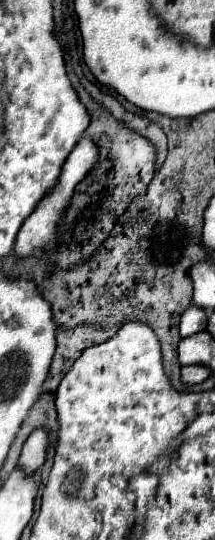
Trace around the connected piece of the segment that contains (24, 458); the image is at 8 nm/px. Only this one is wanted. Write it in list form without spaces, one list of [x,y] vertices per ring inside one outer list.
[[[38,427],[32,431],[32,435],[28,437],[28,441],[24,443],[22,455],[18,465],[30,465],[30,469],[38,469],[42,467],[42,463],[46,461],[46,451],[50,445],[50,433],[44,427]]]

